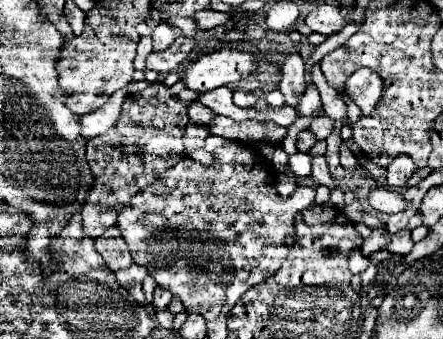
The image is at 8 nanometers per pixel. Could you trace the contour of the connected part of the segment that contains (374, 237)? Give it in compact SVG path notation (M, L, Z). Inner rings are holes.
M379 229L379 231L372 231L371 235L364 239L362 245L361 253L365 257L371 257L375 251L385 248L389 242L389 237L384 229Z

